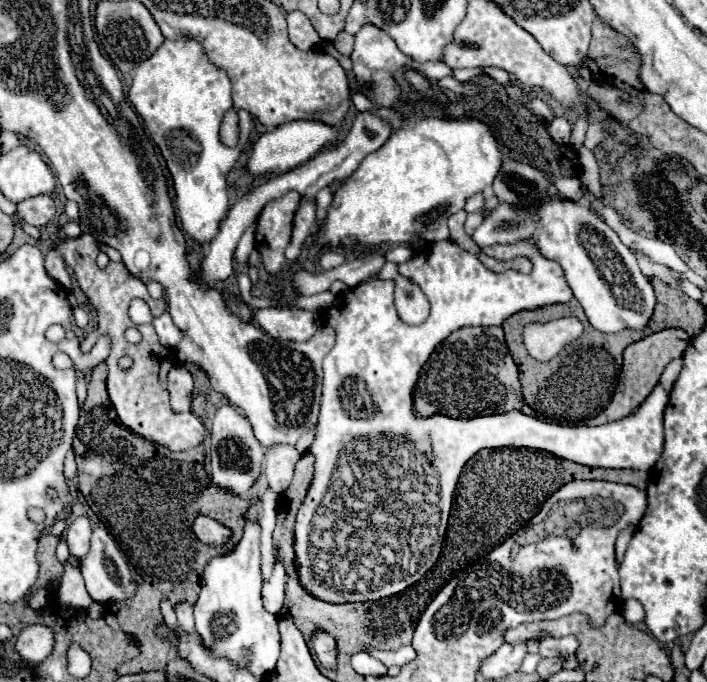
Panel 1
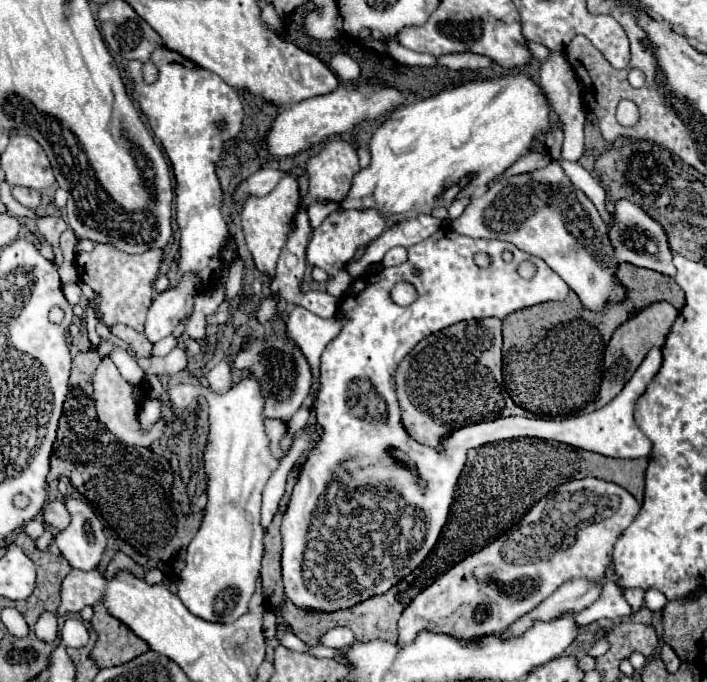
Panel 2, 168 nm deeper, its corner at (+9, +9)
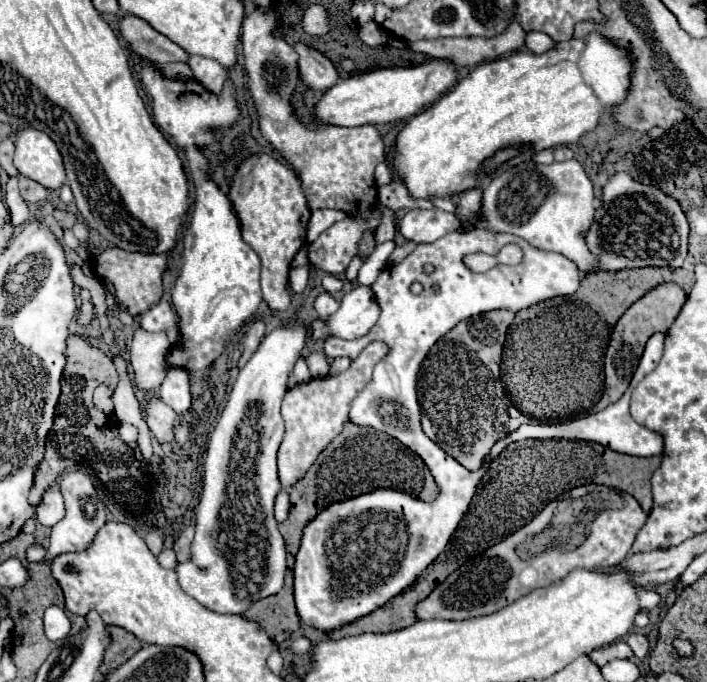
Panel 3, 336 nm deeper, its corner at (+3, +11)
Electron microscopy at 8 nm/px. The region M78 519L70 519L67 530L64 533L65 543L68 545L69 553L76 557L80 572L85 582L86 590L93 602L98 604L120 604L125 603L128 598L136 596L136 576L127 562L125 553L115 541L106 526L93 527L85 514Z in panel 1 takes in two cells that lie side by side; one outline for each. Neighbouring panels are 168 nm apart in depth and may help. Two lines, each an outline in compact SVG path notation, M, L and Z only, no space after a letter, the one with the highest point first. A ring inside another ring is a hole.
M85 514L78 519L70 519L67 530L64 533L65 543L68 545L69 553L76 557L78 562L85 559L91 546L93 526Z
M106 526L94 527L91 539L91 546L88 555L79 563L80 572L85 582L86 590L93 602L98 604L120 604L125 603L128 598L136 596L136 576L127 562L125 553L115 541Z

